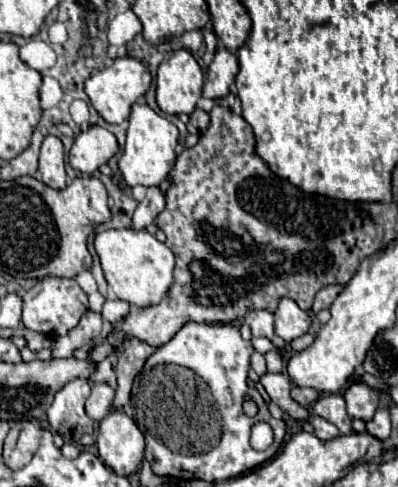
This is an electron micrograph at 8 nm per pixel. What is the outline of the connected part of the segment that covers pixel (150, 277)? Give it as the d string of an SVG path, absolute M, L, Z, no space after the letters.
M107 229L95 235L95 251L101 259L103 275L115 295L131 305L155 305L159 303L173 283L175 257L165 243L159 243L145 229Z

